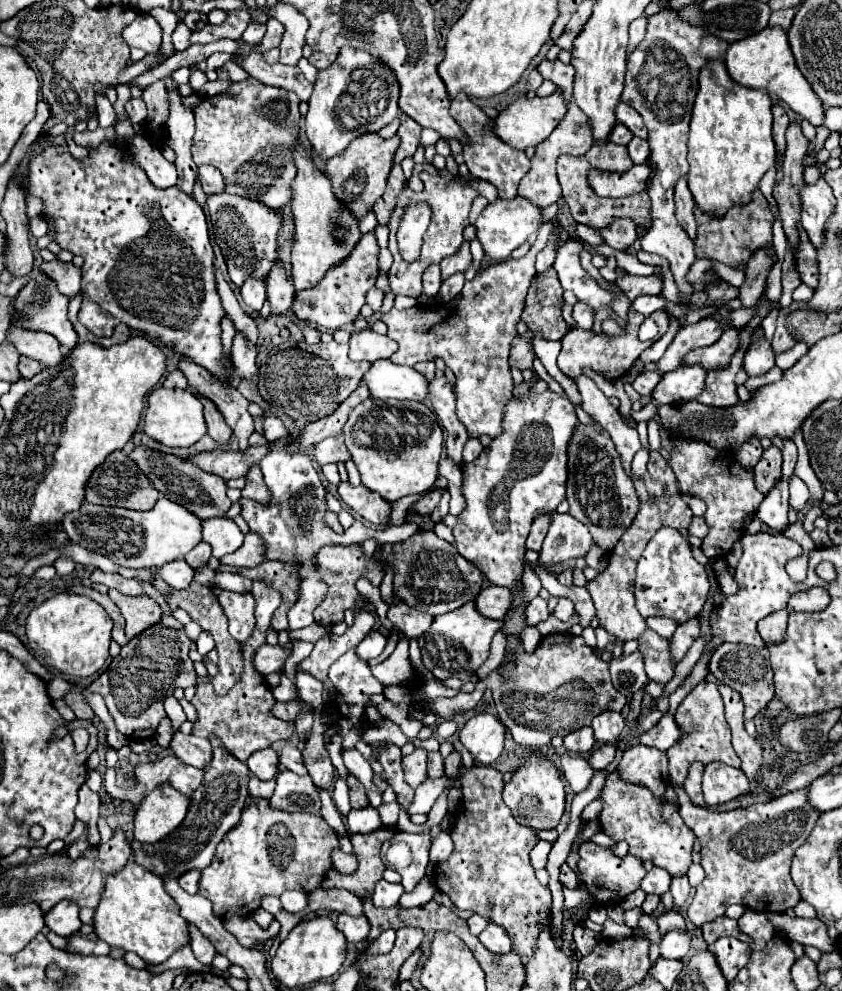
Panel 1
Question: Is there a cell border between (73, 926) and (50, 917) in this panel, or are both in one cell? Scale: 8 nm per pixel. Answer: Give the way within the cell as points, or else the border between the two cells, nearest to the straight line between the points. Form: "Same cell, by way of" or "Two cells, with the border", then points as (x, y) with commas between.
Same cell, by way of (65, 916)

